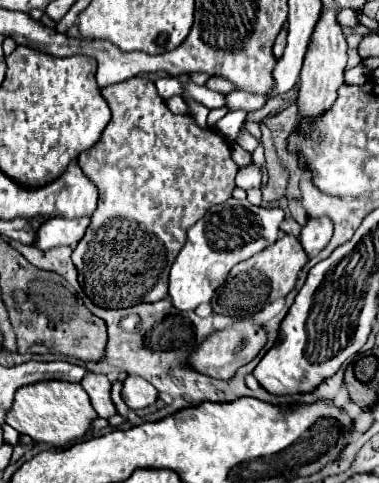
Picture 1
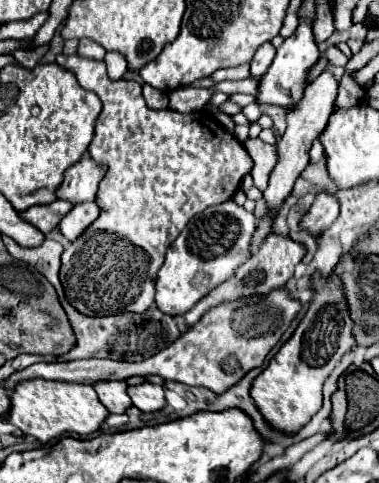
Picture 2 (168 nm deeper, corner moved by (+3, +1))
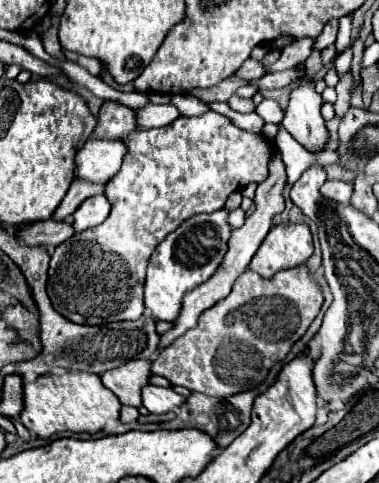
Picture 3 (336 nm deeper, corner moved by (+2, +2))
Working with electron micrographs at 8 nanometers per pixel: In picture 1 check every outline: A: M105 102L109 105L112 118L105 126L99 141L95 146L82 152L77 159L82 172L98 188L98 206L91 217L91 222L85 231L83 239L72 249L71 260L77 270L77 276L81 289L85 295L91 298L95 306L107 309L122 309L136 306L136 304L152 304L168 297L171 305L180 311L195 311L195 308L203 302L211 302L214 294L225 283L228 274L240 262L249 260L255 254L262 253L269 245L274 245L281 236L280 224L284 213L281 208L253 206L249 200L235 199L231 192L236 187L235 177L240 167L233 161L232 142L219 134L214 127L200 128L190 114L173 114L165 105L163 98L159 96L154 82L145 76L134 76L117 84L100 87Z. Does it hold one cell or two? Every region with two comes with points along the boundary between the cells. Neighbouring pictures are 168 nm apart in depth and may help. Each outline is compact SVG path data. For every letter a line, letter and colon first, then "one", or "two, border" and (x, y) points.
A: two, border (231, 197), (213, 205), (186, 232), (186, 240), (171, 262), (167, 274), (168, 296)

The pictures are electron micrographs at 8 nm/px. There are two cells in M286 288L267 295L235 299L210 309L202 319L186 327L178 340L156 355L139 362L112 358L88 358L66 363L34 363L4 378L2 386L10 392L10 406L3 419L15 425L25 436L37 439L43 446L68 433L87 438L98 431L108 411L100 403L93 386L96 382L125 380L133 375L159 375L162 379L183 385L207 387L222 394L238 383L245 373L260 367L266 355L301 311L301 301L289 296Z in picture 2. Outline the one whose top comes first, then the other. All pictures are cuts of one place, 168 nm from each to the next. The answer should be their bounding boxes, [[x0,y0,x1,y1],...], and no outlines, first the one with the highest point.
[[1,288,301,394],[3,379,108,446]]

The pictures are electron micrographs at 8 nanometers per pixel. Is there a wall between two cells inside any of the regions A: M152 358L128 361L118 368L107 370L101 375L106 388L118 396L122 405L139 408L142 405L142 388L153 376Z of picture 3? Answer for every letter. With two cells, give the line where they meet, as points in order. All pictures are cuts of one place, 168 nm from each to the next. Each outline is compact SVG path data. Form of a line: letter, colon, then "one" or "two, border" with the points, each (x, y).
A: one

